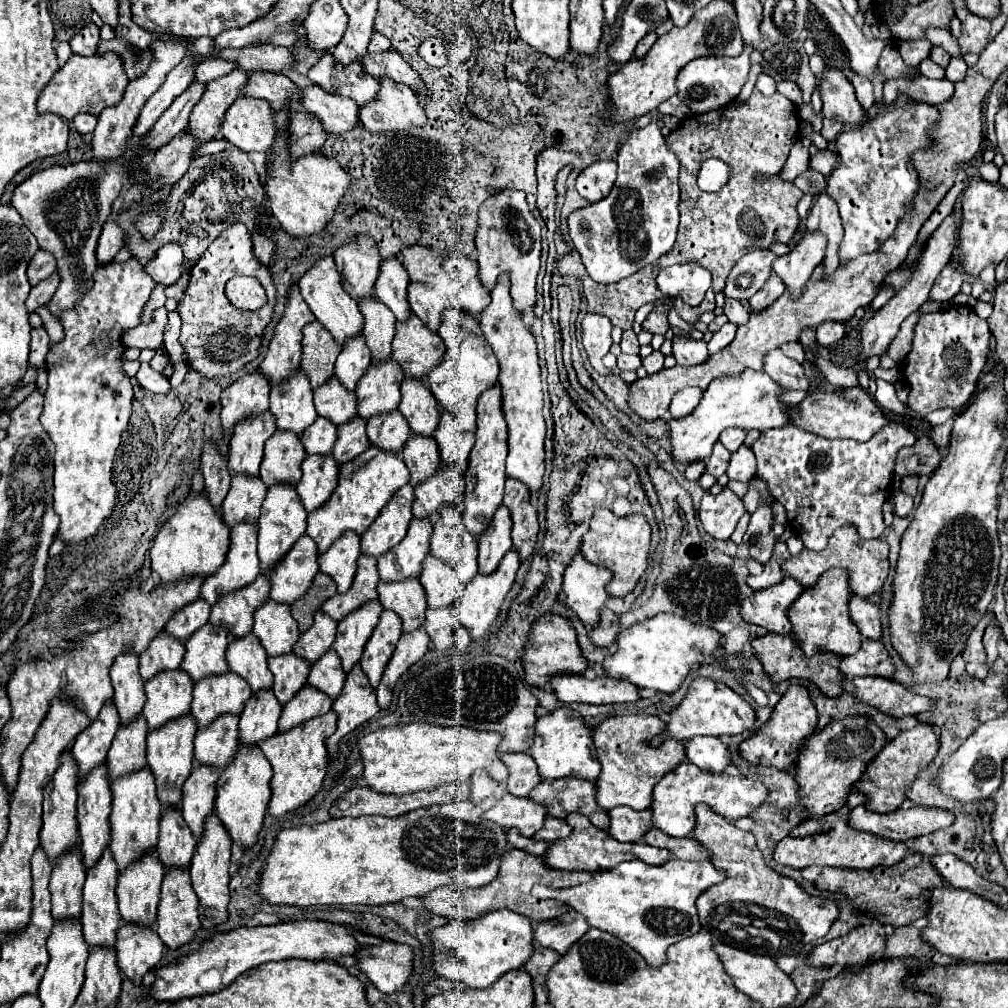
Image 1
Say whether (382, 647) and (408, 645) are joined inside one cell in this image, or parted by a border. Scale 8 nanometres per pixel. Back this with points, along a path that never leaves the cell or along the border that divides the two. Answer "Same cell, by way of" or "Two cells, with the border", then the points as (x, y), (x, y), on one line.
Two cells, with the border (375, 690), (377, 690), (381, 682), (383, 673), (387, 668), (387, 663), (391, 660), (402, 634)

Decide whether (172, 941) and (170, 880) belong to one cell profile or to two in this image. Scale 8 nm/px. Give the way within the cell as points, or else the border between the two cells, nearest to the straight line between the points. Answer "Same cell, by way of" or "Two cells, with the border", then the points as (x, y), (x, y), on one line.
Same cell, by way of (167, 911)

